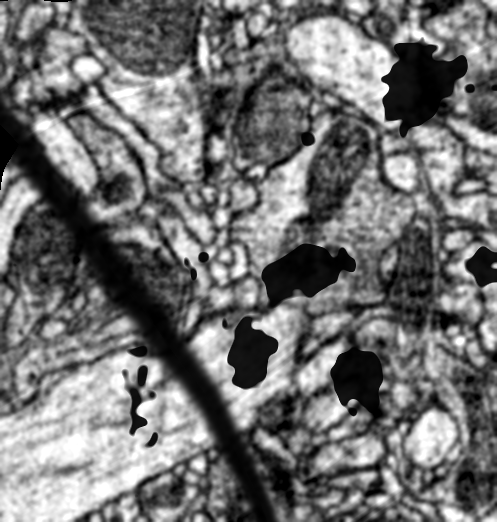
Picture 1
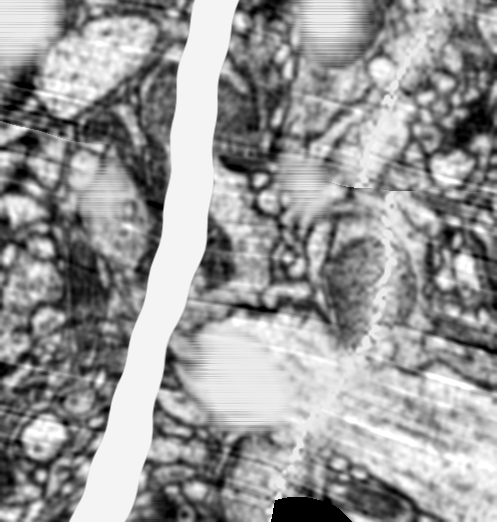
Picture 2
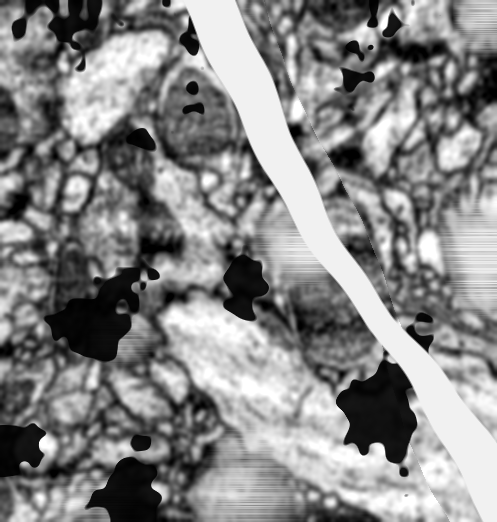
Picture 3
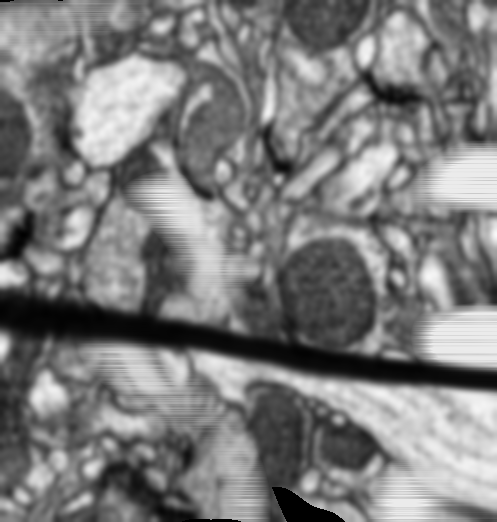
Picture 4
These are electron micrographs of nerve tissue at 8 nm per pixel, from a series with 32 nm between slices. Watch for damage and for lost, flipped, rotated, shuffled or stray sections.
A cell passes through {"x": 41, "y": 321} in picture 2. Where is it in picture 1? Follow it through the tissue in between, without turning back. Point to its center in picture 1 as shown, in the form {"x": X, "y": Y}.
{"x": 458, "y": 300}

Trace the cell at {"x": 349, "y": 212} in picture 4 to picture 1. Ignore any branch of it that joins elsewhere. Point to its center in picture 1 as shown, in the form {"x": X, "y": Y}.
{"x": 66, "y": 156}

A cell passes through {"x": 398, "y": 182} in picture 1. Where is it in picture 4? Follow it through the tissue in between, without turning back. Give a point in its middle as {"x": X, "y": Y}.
{"x": 78, "y": 226}

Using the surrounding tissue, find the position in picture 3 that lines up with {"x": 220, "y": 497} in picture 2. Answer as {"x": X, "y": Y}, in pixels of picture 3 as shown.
{"x": 190, "y": 499}

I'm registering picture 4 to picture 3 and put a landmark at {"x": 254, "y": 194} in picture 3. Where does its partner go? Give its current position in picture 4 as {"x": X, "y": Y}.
{"x": 263, "y": 184}

